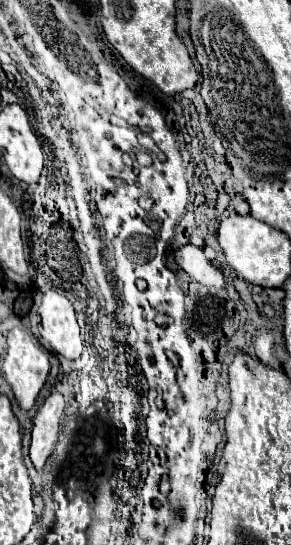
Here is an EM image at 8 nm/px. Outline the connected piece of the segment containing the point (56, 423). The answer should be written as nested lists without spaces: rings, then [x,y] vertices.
[[[52,393],[46,397],[46,401],[42,403],[42,407],[34,417],[30,459],[36,465],[36,469],[44,467],[48,455],[54,451],[54,443],[58,441],[60,433],[62,413],[64,413],[64,397],[60,393]]]

